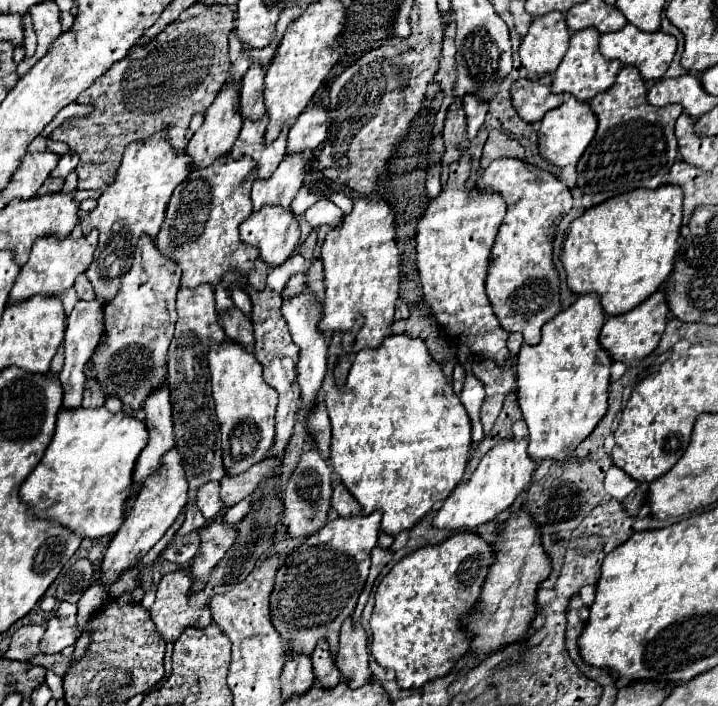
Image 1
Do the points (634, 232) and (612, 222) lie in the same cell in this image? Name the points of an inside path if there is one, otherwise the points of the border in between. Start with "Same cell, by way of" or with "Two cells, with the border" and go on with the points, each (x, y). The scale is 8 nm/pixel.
Same cell, by way of (615, 234)

